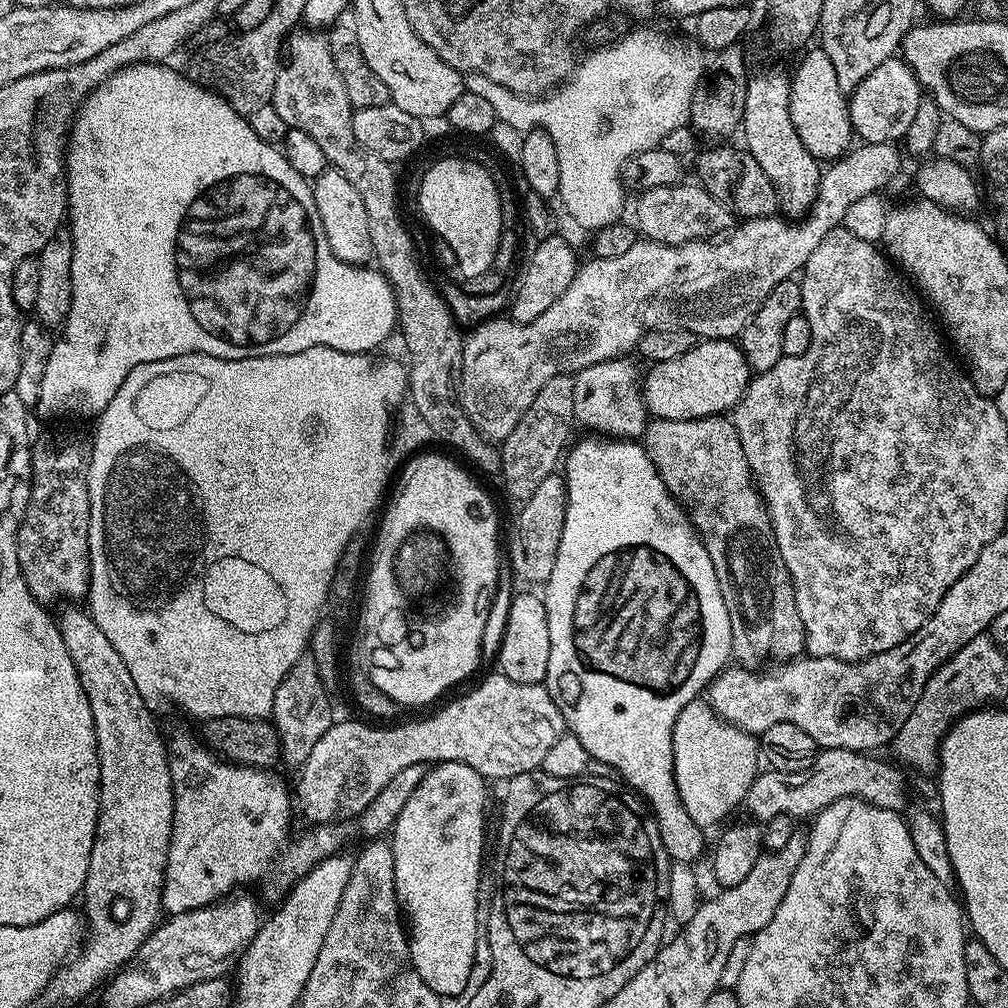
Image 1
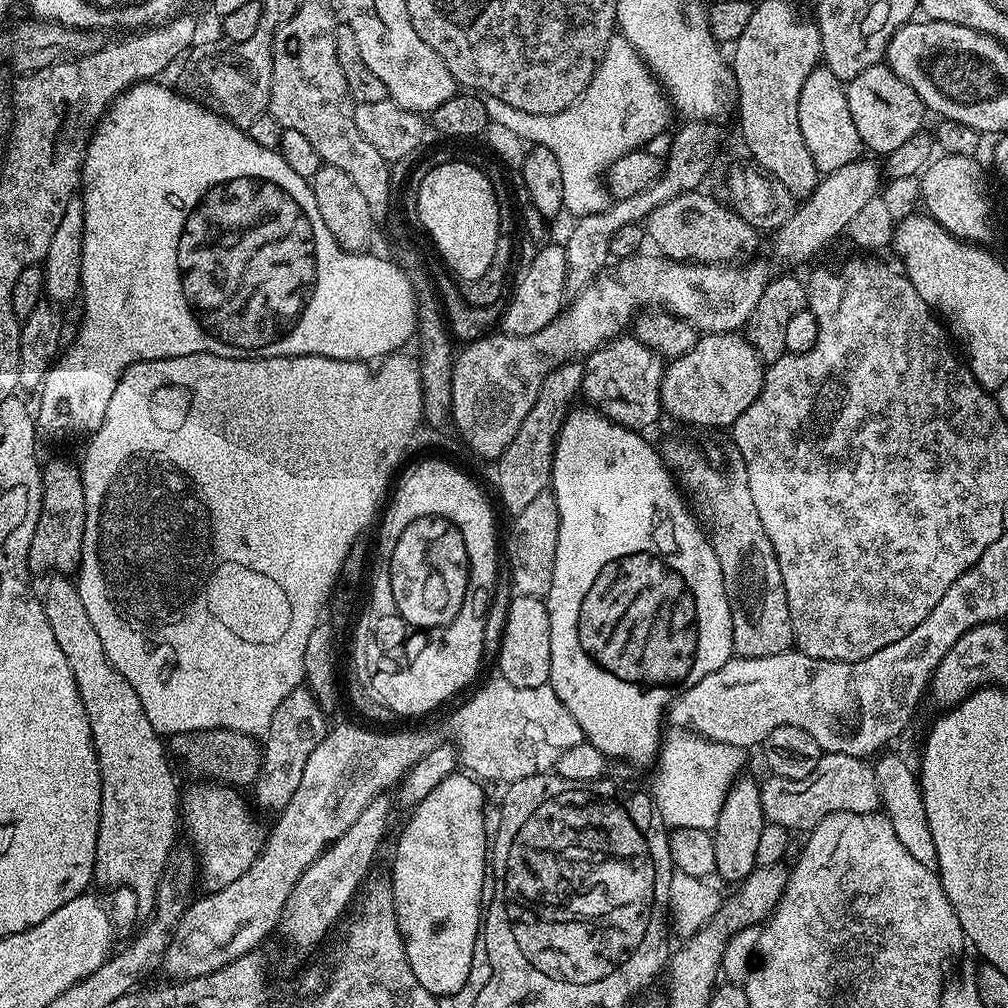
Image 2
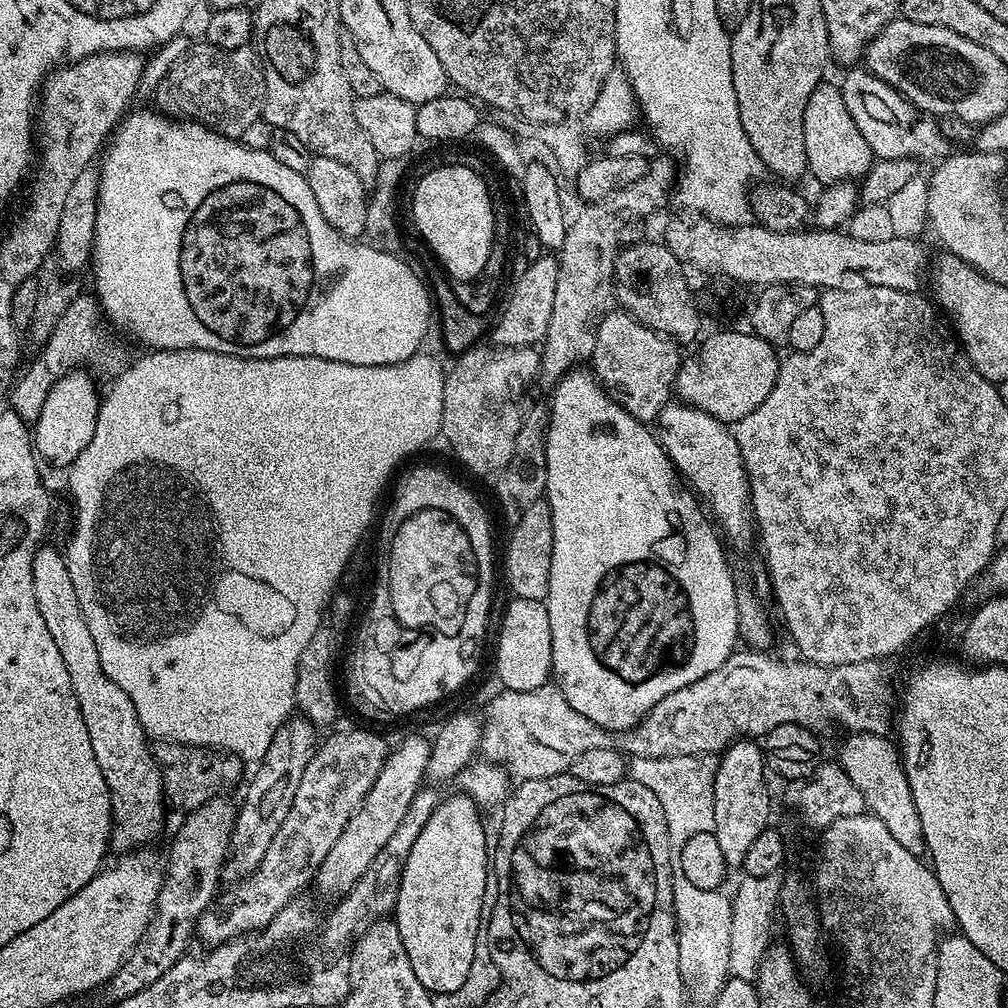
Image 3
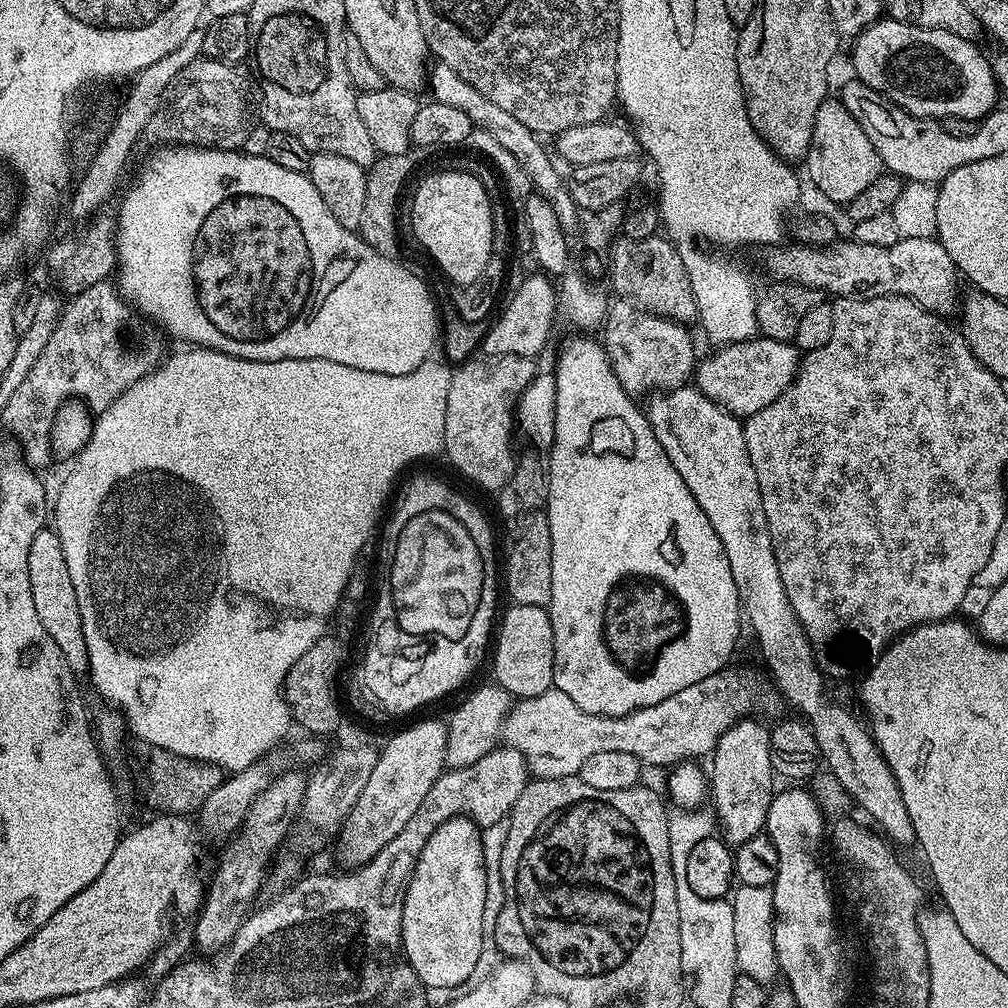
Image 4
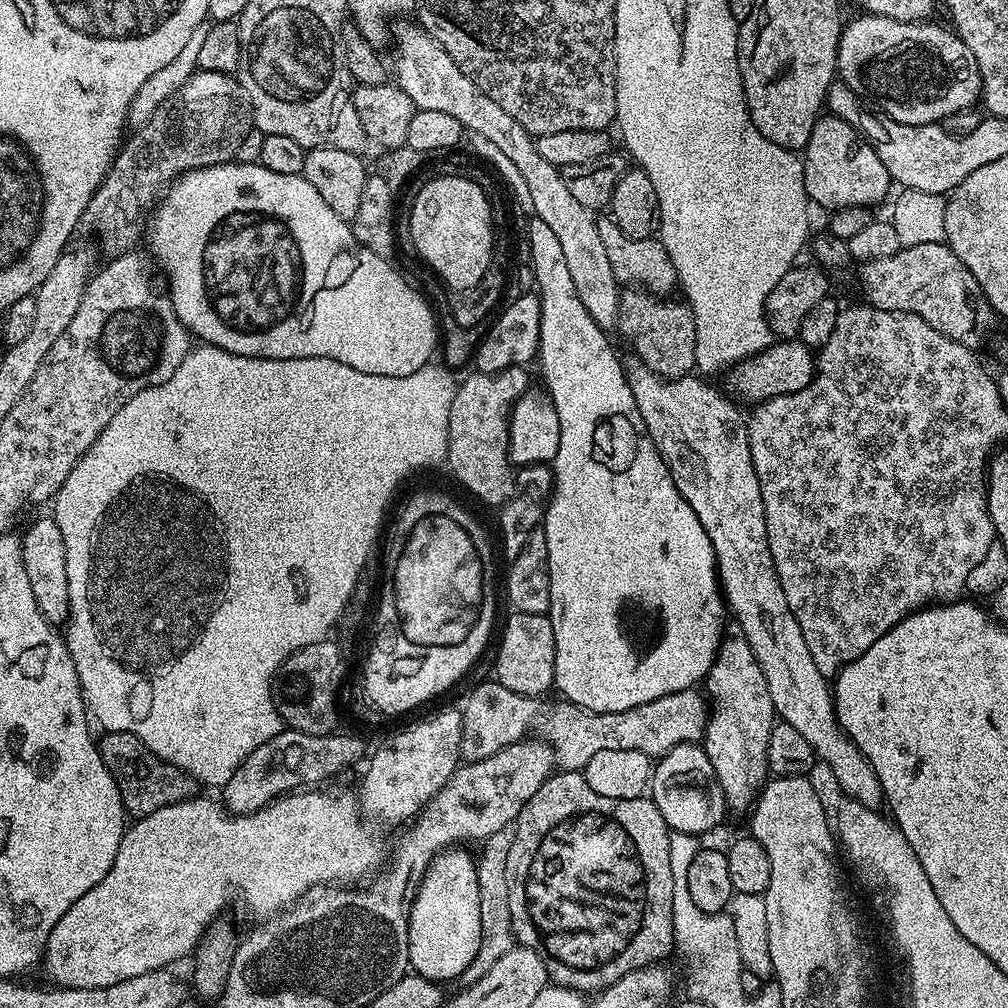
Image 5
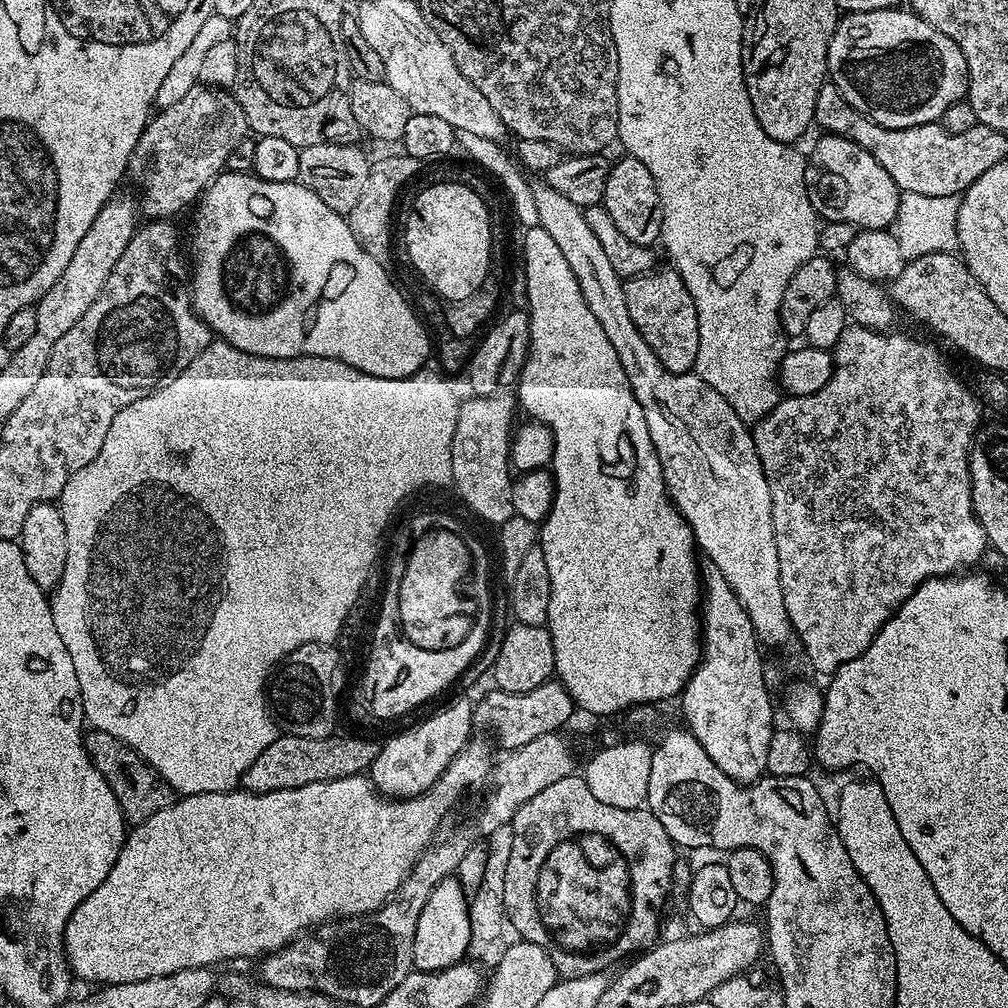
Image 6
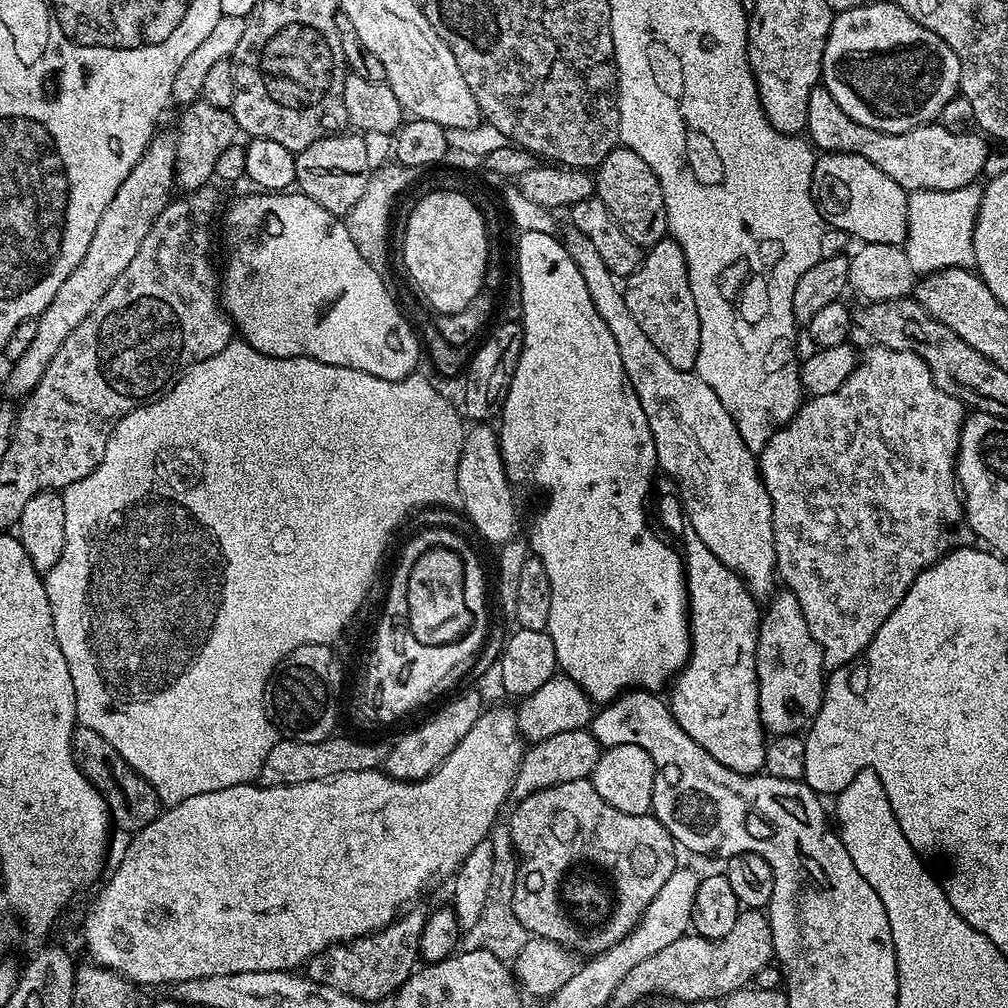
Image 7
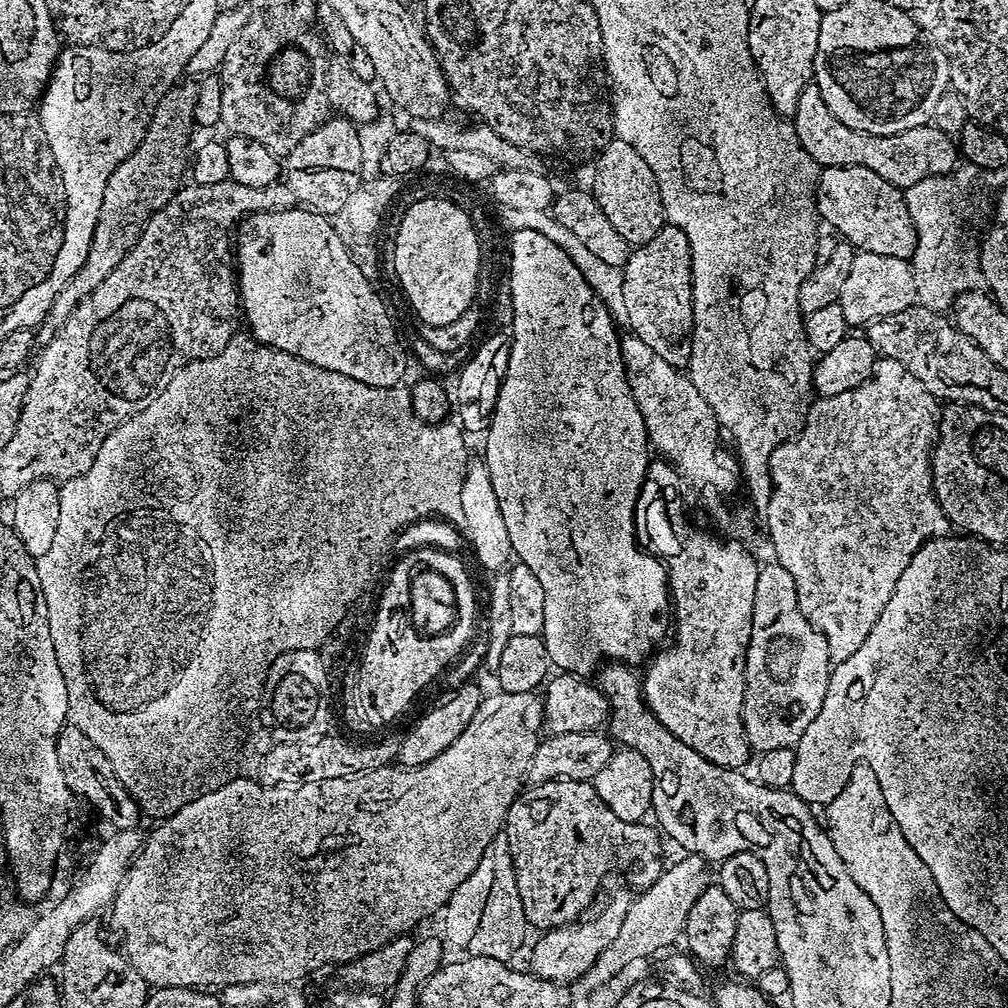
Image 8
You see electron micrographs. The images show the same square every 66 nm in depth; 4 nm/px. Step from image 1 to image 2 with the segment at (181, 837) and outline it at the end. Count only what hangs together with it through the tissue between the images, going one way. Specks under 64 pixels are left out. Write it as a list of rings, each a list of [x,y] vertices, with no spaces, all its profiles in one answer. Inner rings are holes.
[[[196,782],[193,783],[193,788],[189,790],[188,793],[183,793],[182,796],[182,828],[188,831],[188,836],[192,839],[191,847],[194,849],[196,847],[196,852],[200,855],[200,876],[204,879],[205,889],[208,892],[217,892],[222,886],[230,886],[230,882],[234,882],[234,878],[242,878],[242,874],[246,874],[246,870],[250,870],[250,866],[252,865],[257,858],[260,856],[260,849],[264,847],[264,841],[266,839],[266,828],[263,828],[262,825],[256,821],[257,813],[253,811],[250,807],[248,809],[248,804],[246,801],[243,800],[242,797],[239,796],[237,789],[235,787],[229,786],[227,784],[218,784],[215,782]]]

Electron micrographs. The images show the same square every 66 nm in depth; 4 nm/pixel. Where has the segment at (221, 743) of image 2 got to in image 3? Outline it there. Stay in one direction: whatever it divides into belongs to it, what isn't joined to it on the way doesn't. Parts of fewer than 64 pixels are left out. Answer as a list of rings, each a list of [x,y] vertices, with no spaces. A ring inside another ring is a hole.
[[[158,740],[152,744],[152,753],[160,767],[164,794],[169,805],[181,808],[181,813],[192,812],[198,806],[210,802],[210,798],[227,793],[240,780],[246,768],[245,761],[219,748],[199,748],[189,744],[173,744]]]

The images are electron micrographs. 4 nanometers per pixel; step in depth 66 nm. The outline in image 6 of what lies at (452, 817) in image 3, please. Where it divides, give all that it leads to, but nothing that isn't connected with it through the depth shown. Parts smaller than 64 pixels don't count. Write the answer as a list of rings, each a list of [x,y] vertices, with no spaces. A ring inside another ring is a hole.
[[[456,878],[438,882],[434,894],[426,898],[422,914],[418,914],[418,930],[414,930],[414,958],[412,963],[418,972],[441,972],[461,963],[470,952],[469,893],[464,893]]]

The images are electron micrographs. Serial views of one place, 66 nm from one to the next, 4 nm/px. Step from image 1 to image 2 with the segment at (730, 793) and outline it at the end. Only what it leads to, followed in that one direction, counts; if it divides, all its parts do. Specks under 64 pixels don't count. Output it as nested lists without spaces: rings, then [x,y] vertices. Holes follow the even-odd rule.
[[[676,730],[671,733],[673,736],[668,735],[663,739],[658,753],[658,759],[655,761],[654,768],[658,771],[652,776],[652,788],[650,787],[650,795],[656,802],[656,807],[660,810],[660,817],[663,818],[665,825],[669,829],[675,830],[677,828],[693,828],[694,830],[706,830],[712,832],[718,822],[718,814],[722,814],[722,806],[726,802],[726,794],[732,789],[732,783],[745,771],[744,756],[746,756],[745,749],[738,746],[732,746],[726,742],[714,742],[708,740],[705,736],[700,736],[698,733],[691,730]]]

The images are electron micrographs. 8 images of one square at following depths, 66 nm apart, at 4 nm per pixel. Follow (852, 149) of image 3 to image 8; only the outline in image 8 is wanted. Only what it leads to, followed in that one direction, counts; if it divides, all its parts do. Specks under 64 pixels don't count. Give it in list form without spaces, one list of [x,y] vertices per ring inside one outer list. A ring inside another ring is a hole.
[[[834,166],[821,171],[820,181],[816,184],[816,210],[819,219],[828,224],[833,233],[839,234],[853,248],[870,254],[887,254],[890,258],[911,261],[918,252],[918,225],[910,214],[904,201],[904,192],[886,182],[886,178],[866,170],[866,166]]]

